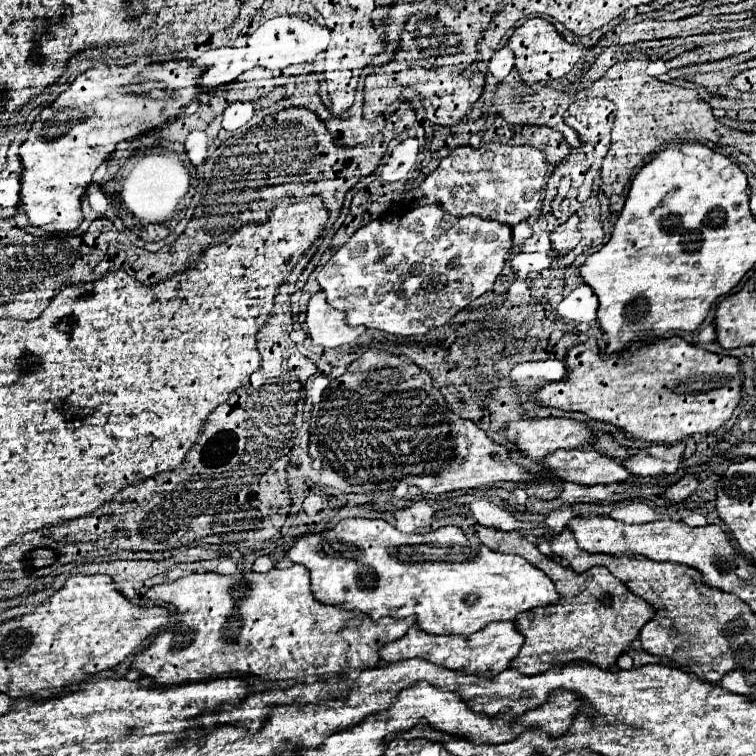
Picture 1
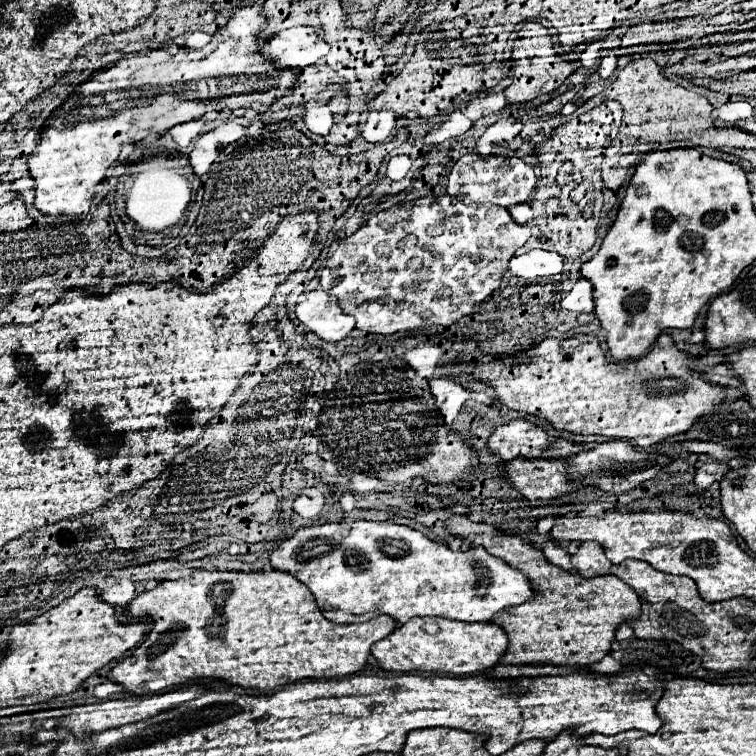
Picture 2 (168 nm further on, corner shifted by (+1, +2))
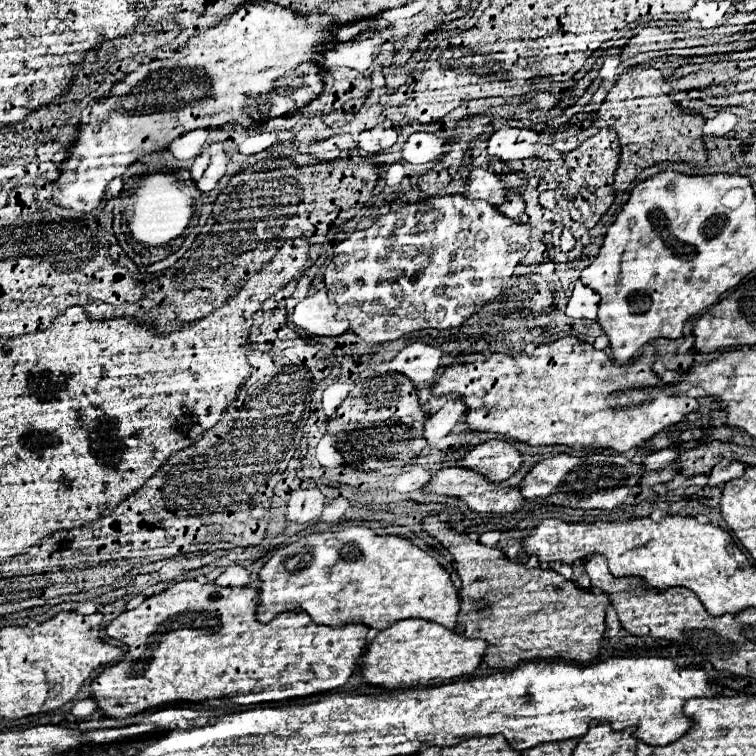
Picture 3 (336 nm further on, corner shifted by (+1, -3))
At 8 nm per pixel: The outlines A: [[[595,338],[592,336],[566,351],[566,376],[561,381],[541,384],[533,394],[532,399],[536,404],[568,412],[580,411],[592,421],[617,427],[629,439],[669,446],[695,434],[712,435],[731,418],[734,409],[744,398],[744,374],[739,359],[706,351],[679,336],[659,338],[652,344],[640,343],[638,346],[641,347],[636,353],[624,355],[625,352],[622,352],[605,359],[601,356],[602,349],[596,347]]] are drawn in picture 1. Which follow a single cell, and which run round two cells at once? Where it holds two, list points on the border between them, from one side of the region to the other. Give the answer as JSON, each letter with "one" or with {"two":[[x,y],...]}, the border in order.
{"A":"one"}

